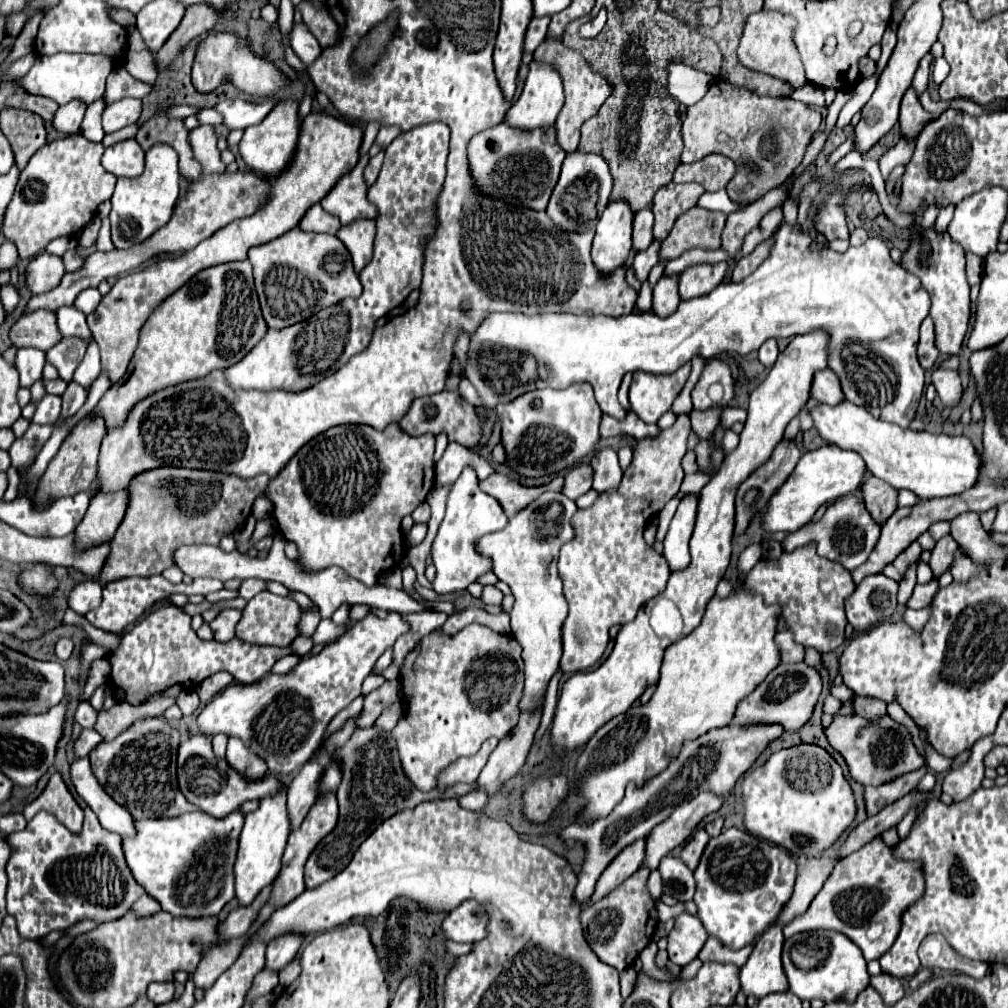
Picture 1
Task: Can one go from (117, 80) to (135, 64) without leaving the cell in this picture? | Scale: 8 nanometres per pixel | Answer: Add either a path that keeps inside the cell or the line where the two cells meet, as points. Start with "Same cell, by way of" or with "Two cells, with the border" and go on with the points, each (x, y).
Two cells, with the border (122, 64), (126, 68), (126, 71), (128, 71), (128, 73), (132, 75), (132, 77), (145, 81), (150, 85), (153, 85)

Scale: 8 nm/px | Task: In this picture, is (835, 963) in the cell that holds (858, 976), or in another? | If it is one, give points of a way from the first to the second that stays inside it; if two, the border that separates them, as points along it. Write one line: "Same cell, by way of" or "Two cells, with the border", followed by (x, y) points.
Same cell, by way of (856, 967)

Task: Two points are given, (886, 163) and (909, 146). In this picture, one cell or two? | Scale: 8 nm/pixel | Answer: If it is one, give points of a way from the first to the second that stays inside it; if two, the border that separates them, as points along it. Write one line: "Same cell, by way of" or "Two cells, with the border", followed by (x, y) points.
Same cell, by way of (898, 155)

